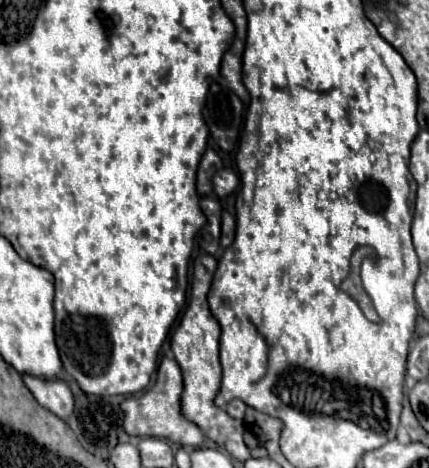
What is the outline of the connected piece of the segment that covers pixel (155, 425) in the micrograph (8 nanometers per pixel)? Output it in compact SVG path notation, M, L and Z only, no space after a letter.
M164 357L160 361L158 373L156 373L156 383L152 389L144 391L142 395L126 397L122 403L122 411L126 413L124 419L124 429L130 435L150 435L150 437L160 437L160 439L170 439L178 445L190 445L190 447L198 447L204 439L202 429L198 429L198 425L194 425L190 419L186 419L182 415L182 391L184 391L184 381L182 381L182 371L178 367L178 363L174 359Z

